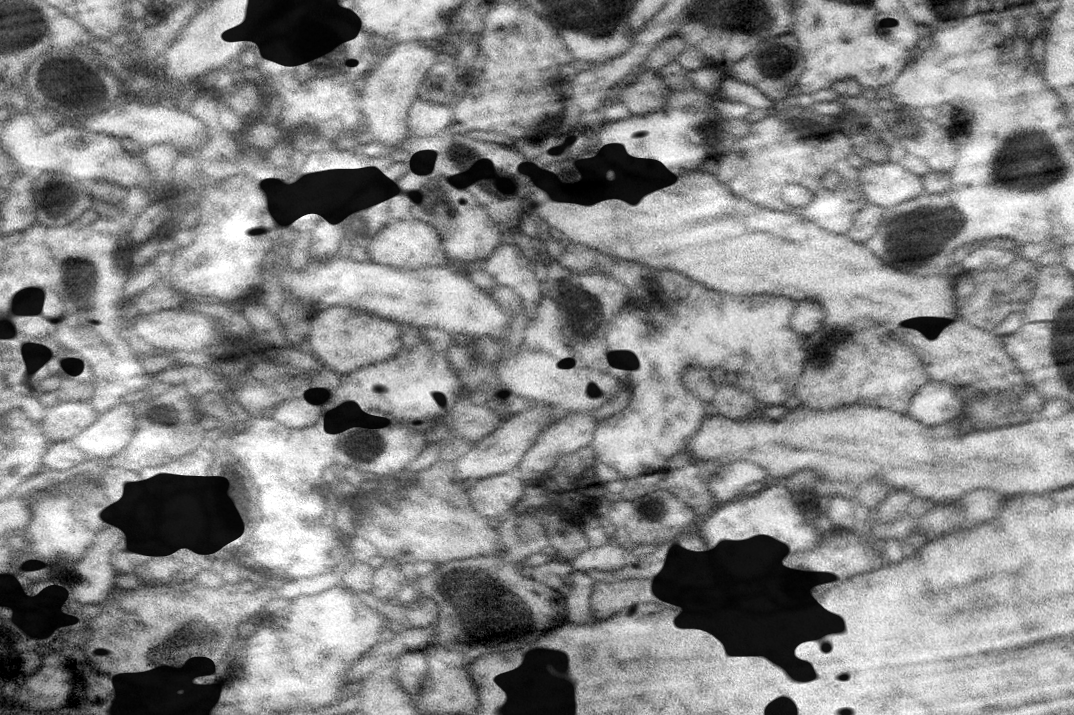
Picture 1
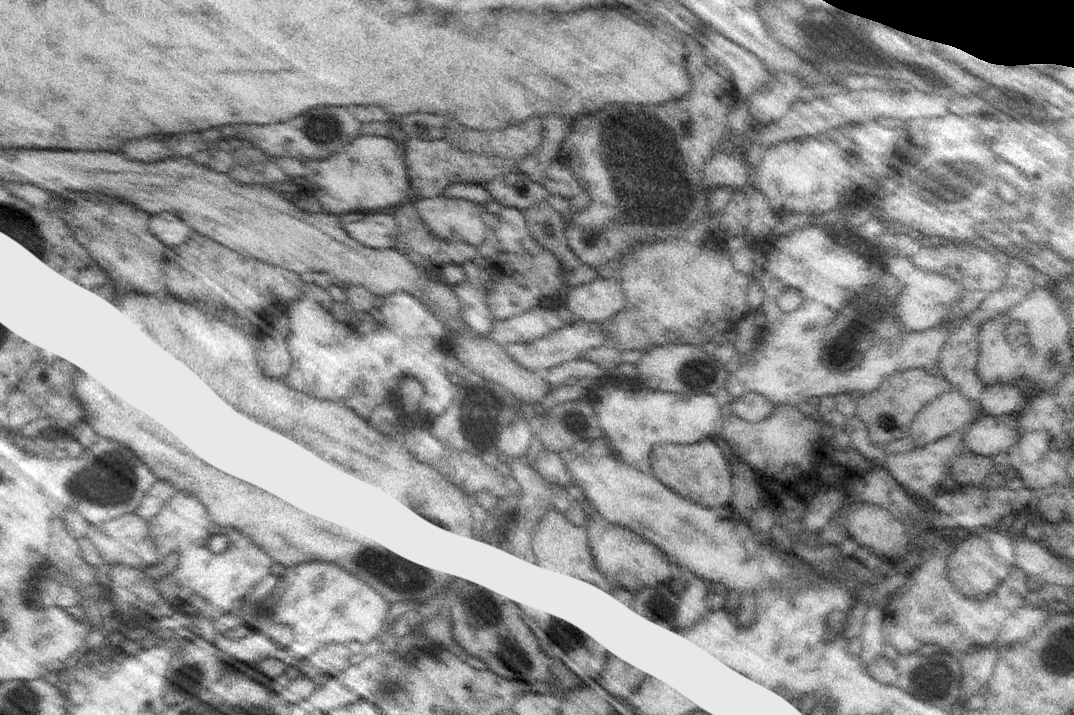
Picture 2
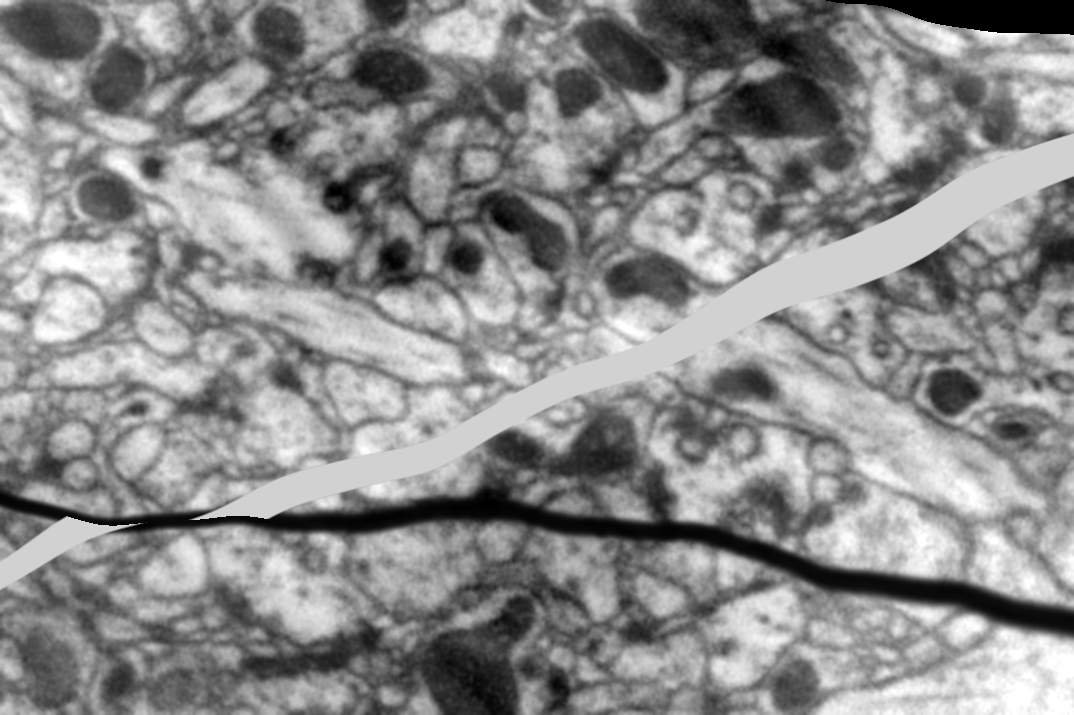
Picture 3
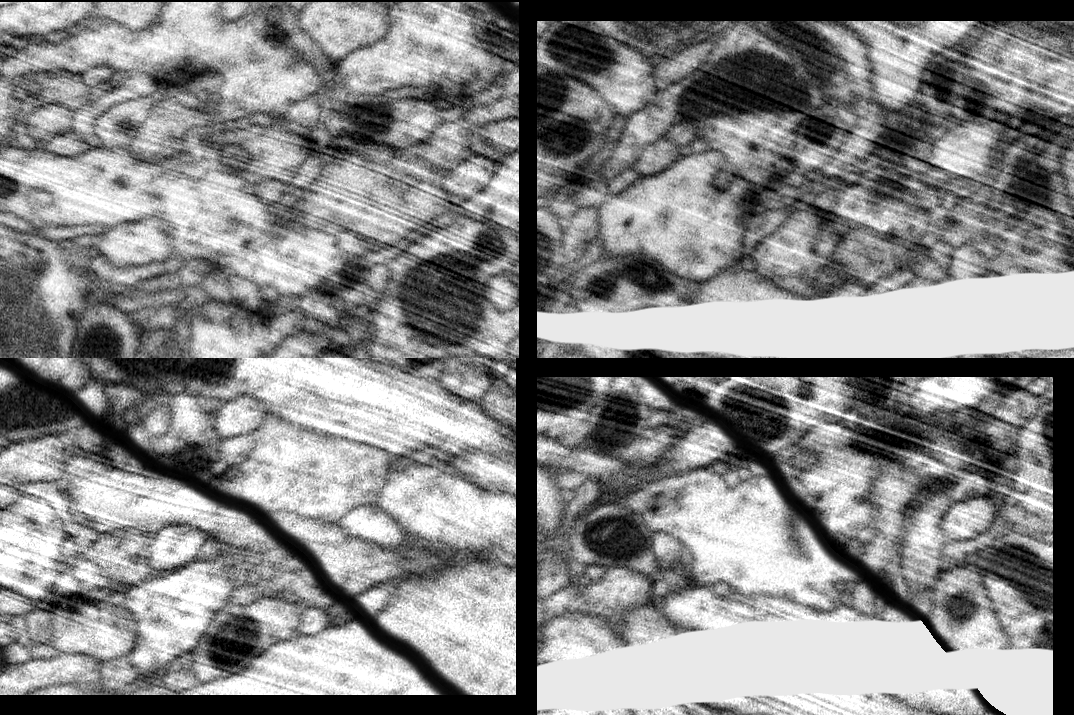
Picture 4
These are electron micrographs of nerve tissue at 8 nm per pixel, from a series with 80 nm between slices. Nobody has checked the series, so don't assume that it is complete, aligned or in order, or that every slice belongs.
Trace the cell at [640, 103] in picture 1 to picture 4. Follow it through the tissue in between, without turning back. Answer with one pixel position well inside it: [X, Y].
[660, 156]

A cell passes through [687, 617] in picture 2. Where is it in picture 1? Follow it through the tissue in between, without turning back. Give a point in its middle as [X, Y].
[327, 238]

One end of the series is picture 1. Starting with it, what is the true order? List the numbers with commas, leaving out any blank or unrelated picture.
1, 2, 3, 4

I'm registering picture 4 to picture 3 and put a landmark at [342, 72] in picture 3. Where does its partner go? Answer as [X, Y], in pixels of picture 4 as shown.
[826, 441]

